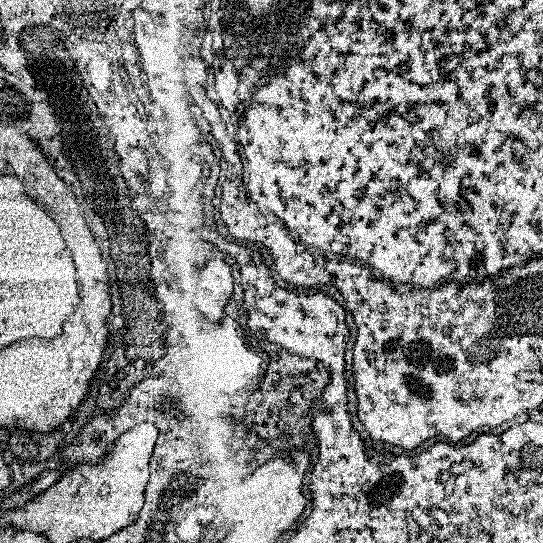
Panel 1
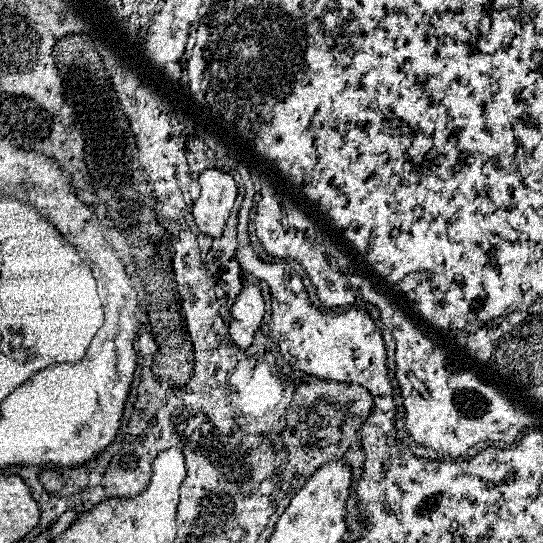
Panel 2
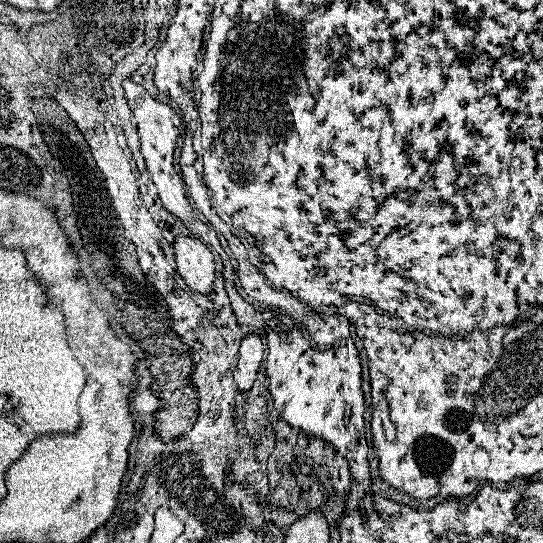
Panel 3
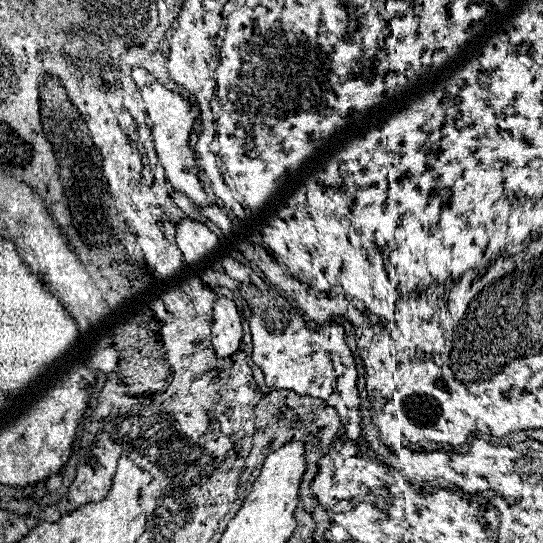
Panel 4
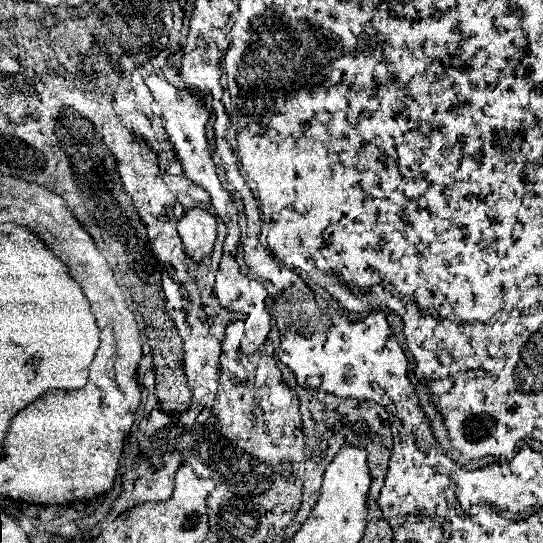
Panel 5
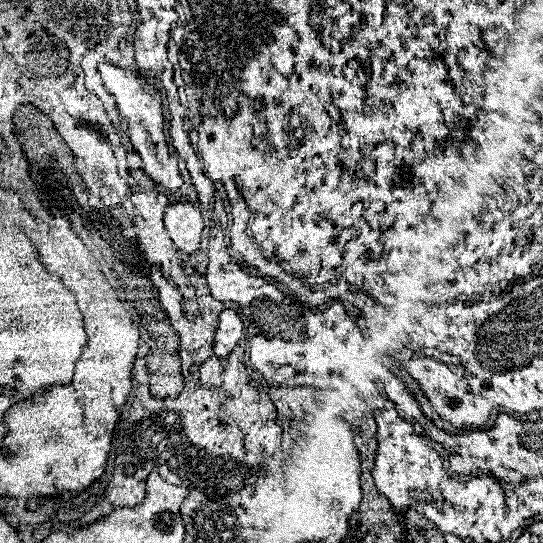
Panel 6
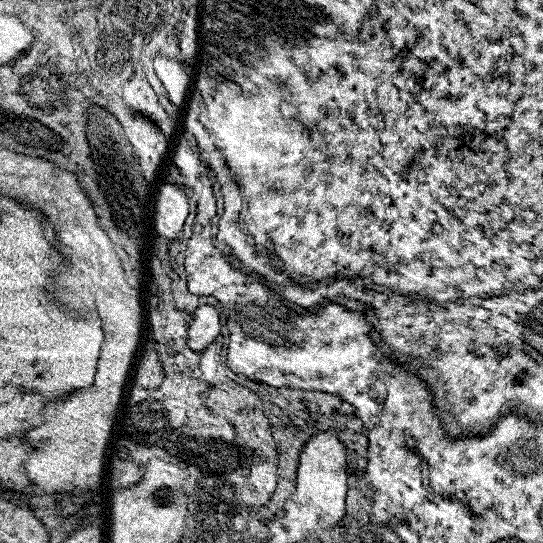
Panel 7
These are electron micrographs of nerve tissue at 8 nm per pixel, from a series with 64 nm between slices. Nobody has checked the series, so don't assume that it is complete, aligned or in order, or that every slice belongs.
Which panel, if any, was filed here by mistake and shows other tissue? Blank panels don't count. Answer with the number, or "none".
none

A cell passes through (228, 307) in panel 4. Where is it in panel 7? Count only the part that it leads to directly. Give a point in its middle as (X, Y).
(206, 328)

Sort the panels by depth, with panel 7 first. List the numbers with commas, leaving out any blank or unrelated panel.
7, 6, 5, 4, 3, 2, 1

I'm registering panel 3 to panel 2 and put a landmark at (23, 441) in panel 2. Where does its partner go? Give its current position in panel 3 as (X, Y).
(27, 515)

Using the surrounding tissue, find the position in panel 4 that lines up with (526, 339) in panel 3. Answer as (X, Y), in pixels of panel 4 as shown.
(492, 287)

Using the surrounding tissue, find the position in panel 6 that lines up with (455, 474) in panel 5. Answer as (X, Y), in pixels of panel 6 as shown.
(441, 446)

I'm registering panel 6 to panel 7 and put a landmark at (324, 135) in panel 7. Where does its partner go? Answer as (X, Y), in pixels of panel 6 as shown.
(289, 151)

